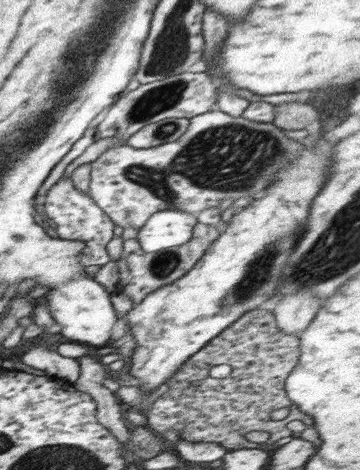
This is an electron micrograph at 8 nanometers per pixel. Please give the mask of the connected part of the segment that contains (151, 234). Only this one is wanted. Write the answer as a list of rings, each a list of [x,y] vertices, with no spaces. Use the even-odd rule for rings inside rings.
[[[164,209],[154,213],[138,229],[136,240],[145,253],[161,253],[170,247],[187,244],[197,223],[192,213]]]

